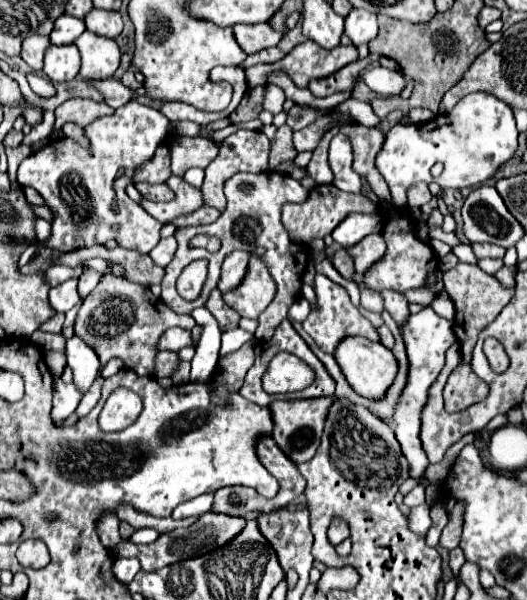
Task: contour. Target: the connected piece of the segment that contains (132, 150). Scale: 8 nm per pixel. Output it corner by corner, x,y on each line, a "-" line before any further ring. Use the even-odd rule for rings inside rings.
129,101
115,109
113,115
99,117
85,127
89,147
83,147
75,139
59,137
21,161
17,183
21,187
33,187
55,213
51,239
45,247
73,251
115,239
123,249
149,253
159,243
163,223
153,219
139,203
131,201
125,187
131,183
135,167
151,159
155,149
163,143
167,125
169,119
163,119
161,111
-
119,169
123,169
121,177
117,177
-
115,201
119,213
113,213

